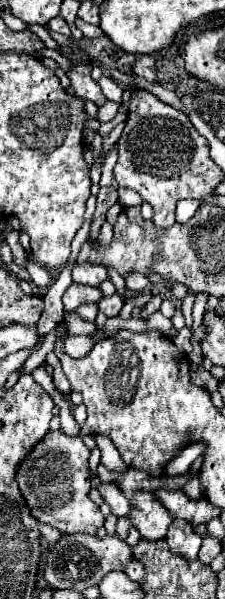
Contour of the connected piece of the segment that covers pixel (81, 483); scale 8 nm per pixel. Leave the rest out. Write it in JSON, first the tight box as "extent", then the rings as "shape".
{"extent":[17,431,103,535],"shape":[[[49,431],[39,447],[27,455],[19,465],[17,481],[19,489],[31,509],[31,515],[39,523],[49,523],[61,533],[87,533],[95,535],[103,527],[103,513],[97,503],[89,499],[91,489],[91,469],[89,469],[91,451],[67,451],[67,435],[63,431]]]}

